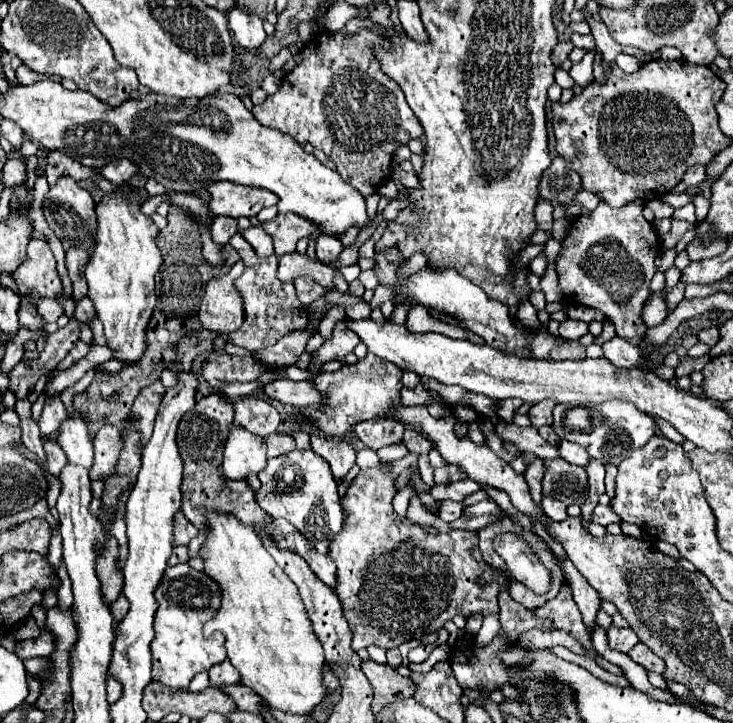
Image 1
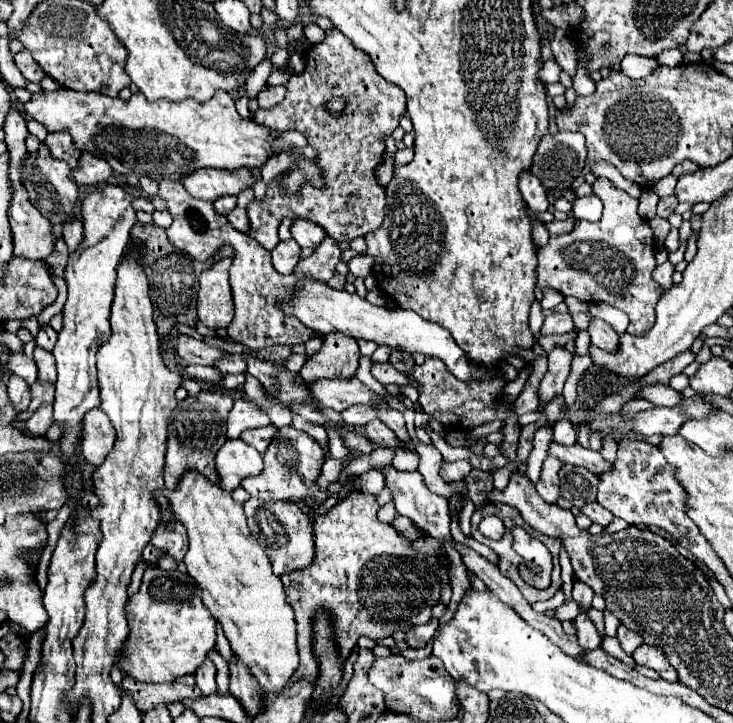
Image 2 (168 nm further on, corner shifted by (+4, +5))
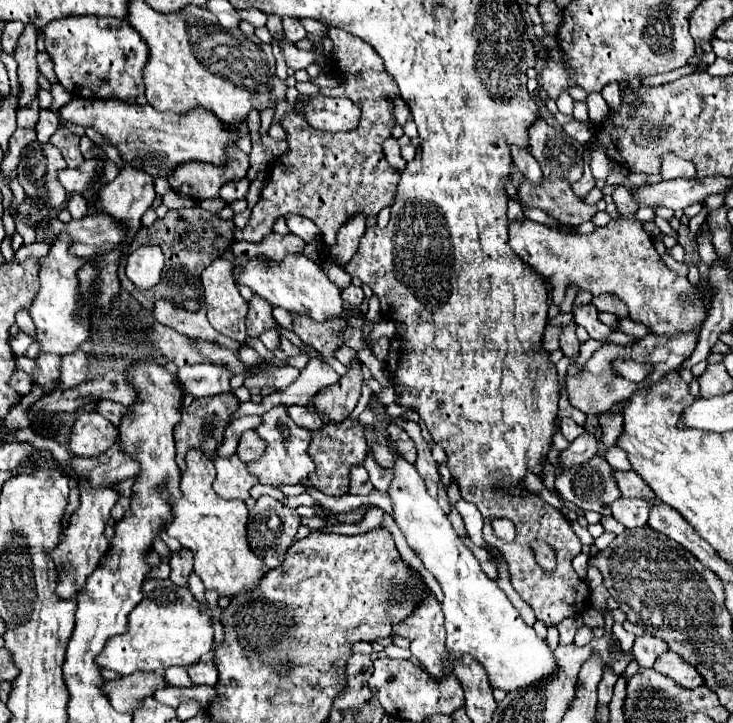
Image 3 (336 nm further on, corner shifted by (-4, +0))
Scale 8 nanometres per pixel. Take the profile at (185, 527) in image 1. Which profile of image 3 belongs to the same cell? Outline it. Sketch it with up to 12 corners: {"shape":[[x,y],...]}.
{"shape":[[190,552],[172,554],[170,580],[188,588],[194,572]]}

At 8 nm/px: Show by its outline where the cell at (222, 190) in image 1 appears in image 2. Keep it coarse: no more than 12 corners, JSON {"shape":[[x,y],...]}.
{"shape":[[198,169],[182,179],[204,201],[238,197],[254,187],[248,169]]}

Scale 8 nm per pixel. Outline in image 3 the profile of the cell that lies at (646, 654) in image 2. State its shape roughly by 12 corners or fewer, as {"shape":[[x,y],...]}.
{"shape":[[674,652],[662,654],[654,668],[680,686],[698,688],[704,678]]}

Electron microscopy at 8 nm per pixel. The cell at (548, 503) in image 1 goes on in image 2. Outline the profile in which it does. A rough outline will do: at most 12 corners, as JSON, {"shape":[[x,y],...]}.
{"shape":[[546,457],[536,491],[546,503],[556,503],[562,463]]}

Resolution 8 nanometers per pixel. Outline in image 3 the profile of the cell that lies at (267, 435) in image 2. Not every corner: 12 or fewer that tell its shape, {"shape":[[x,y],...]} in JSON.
{"shape":[[254,430],[238,442],[238,458],[250,462],[262,456],[262,442]]}

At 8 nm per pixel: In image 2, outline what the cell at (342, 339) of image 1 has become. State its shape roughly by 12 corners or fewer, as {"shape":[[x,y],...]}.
{"shape":[[328,333],[300,377],[354,377],[358,341]]}

